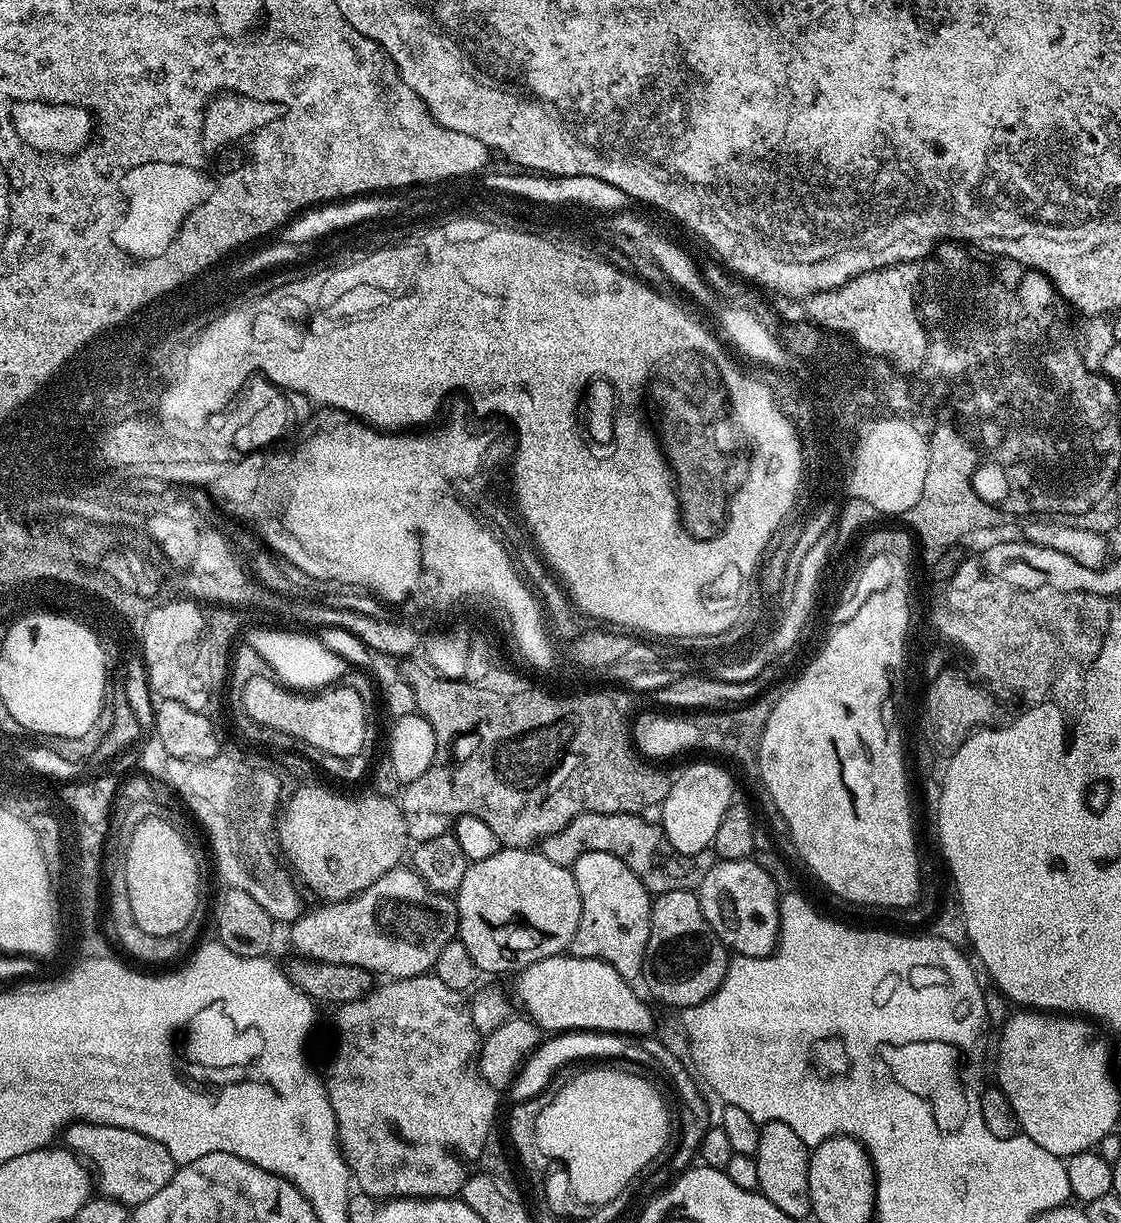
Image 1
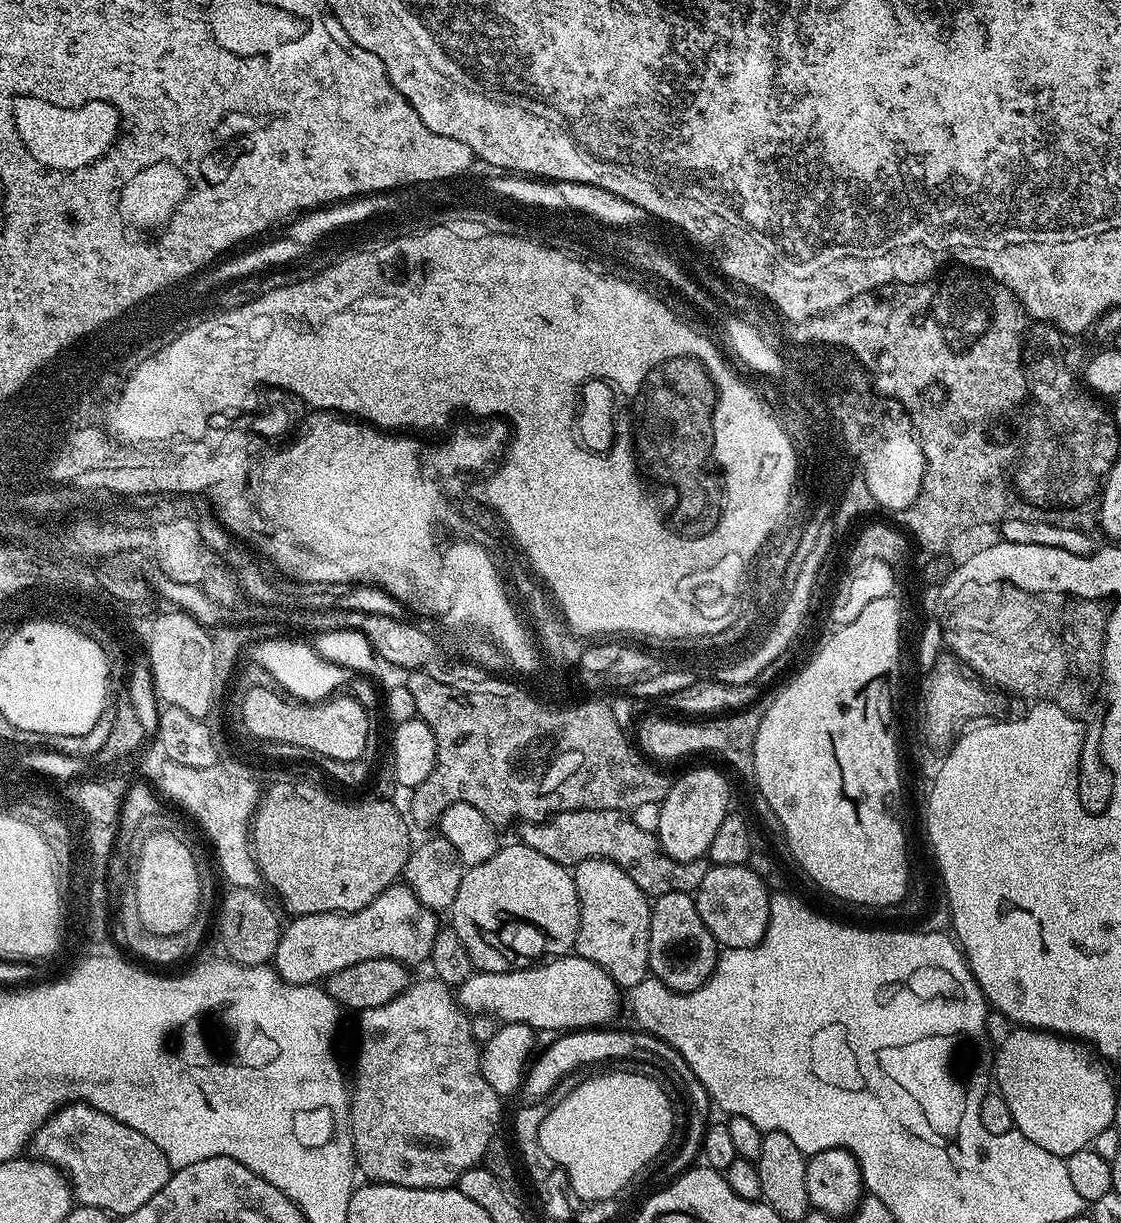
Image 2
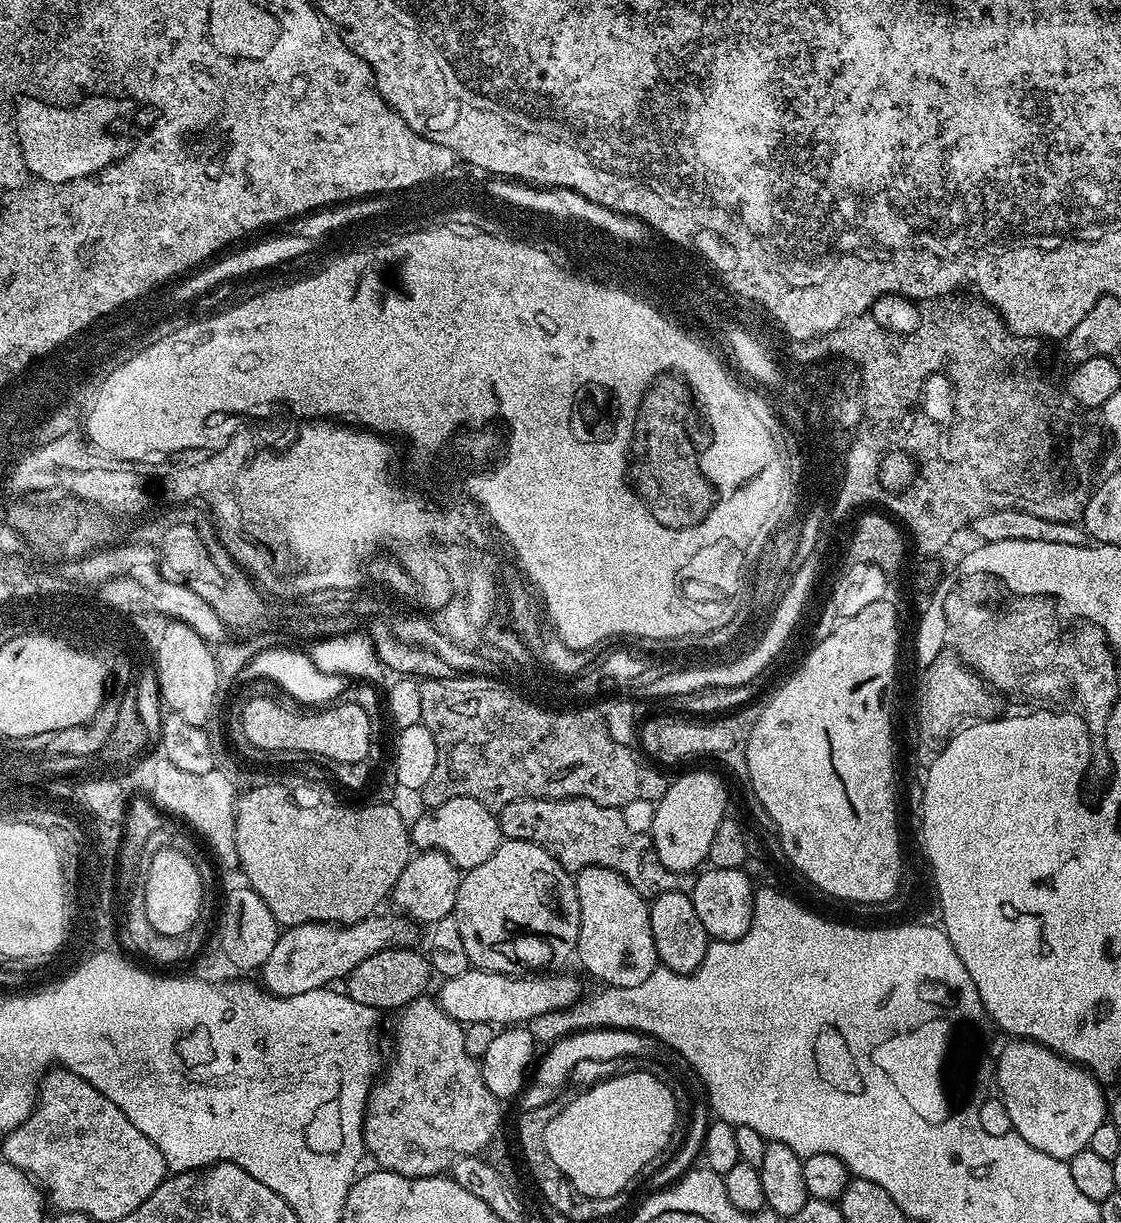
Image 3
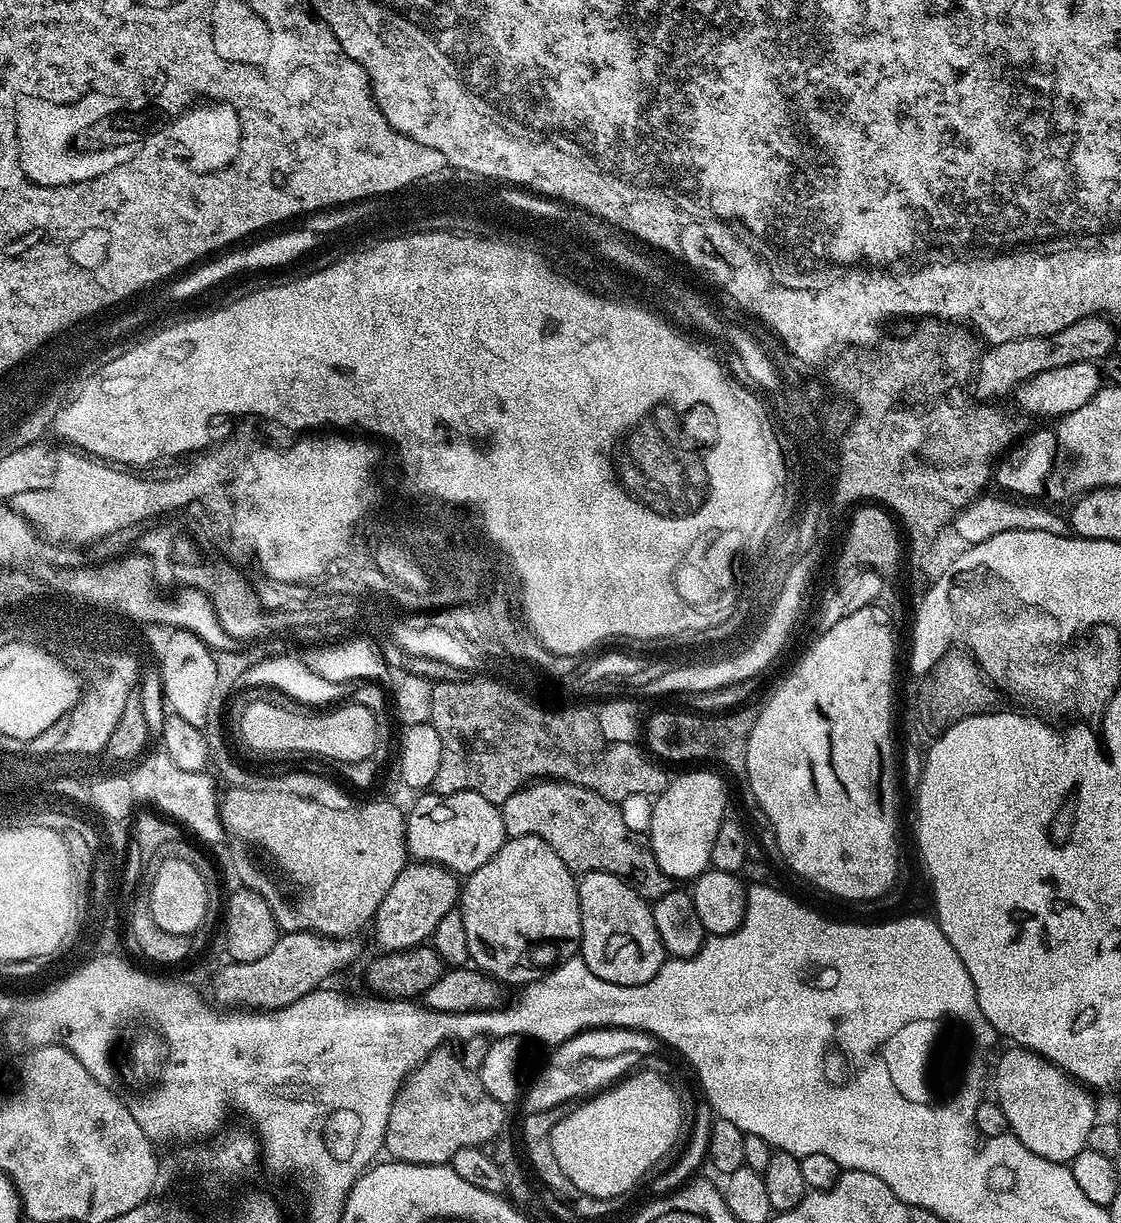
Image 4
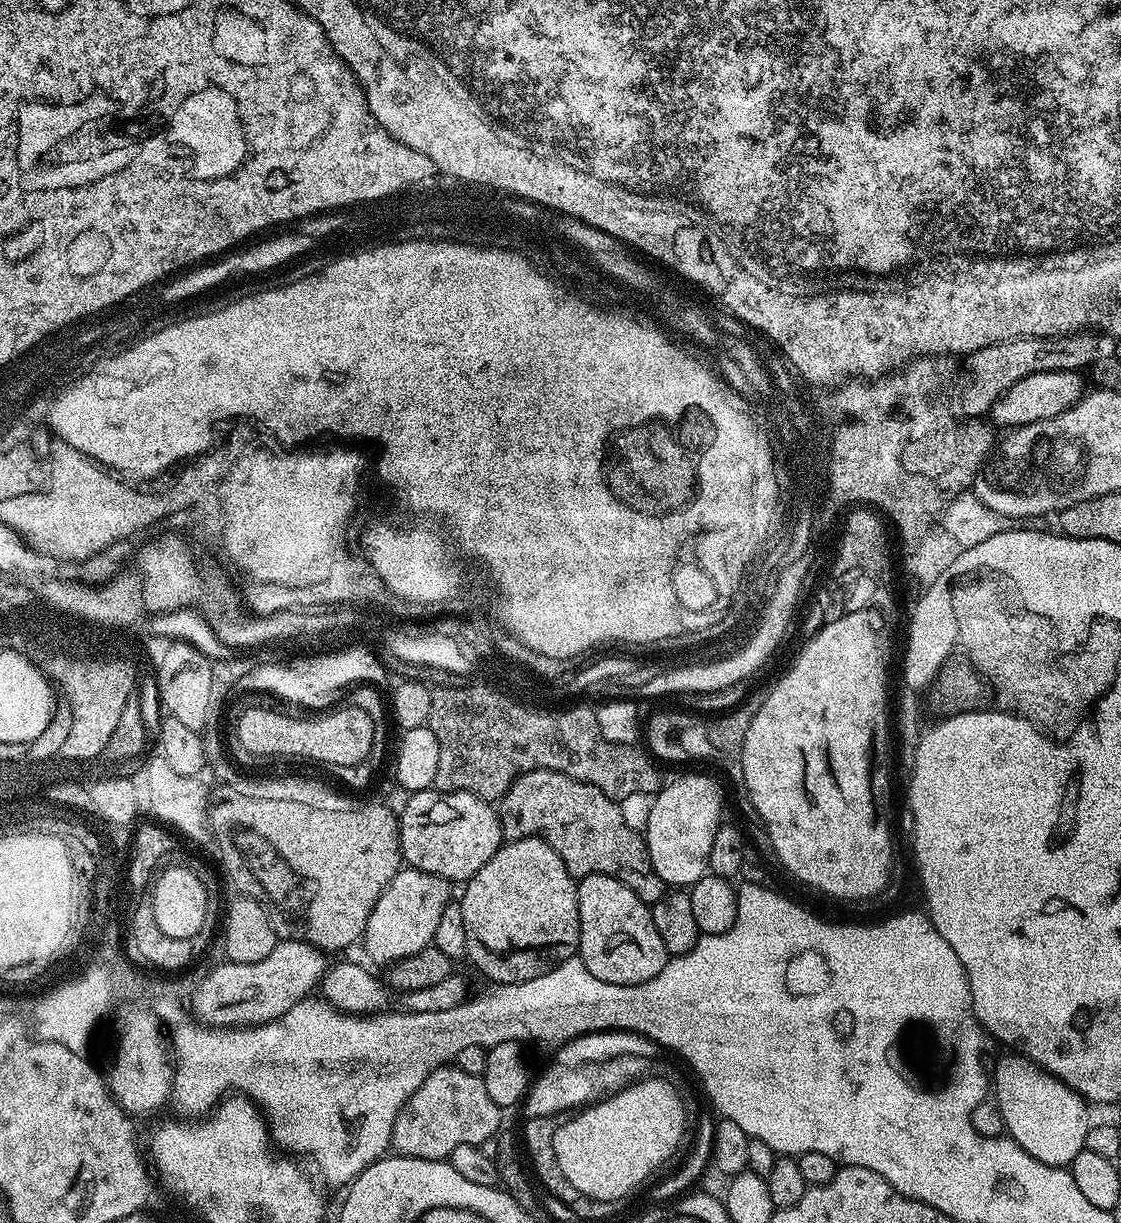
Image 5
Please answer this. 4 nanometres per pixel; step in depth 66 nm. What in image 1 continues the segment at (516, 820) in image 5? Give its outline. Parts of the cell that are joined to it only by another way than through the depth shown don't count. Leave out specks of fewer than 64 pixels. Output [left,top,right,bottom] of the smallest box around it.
[538,812,718,896]

